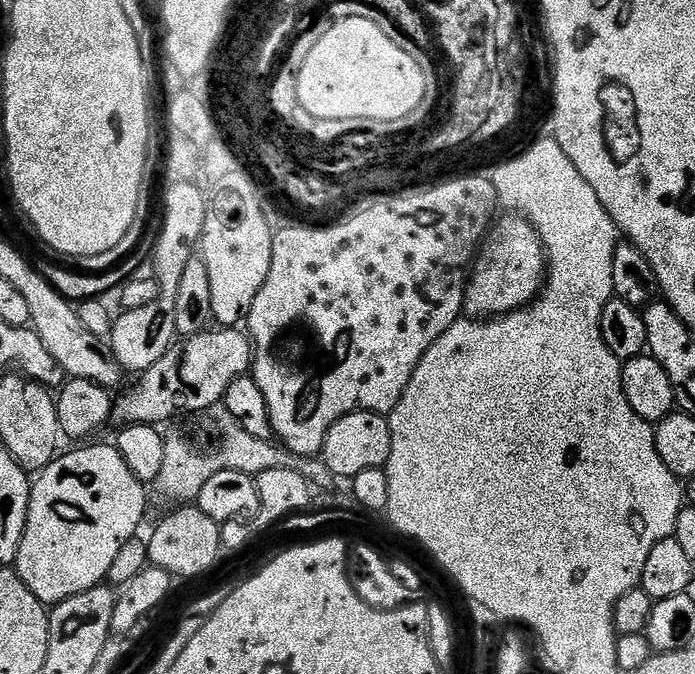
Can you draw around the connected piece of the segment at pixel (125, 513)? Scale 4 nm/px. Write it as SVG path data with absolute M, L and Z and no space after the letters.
M115 443L91 444L57 455L31 481L28 517L14 567L45 606L101 587L122 546L140 532L148 508L146 486L134 478Z

